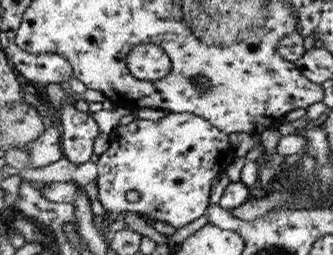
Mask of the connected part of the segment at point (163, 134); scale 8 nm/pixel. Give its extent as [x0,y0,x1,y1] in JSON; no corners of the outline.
[95,113,236,231]

